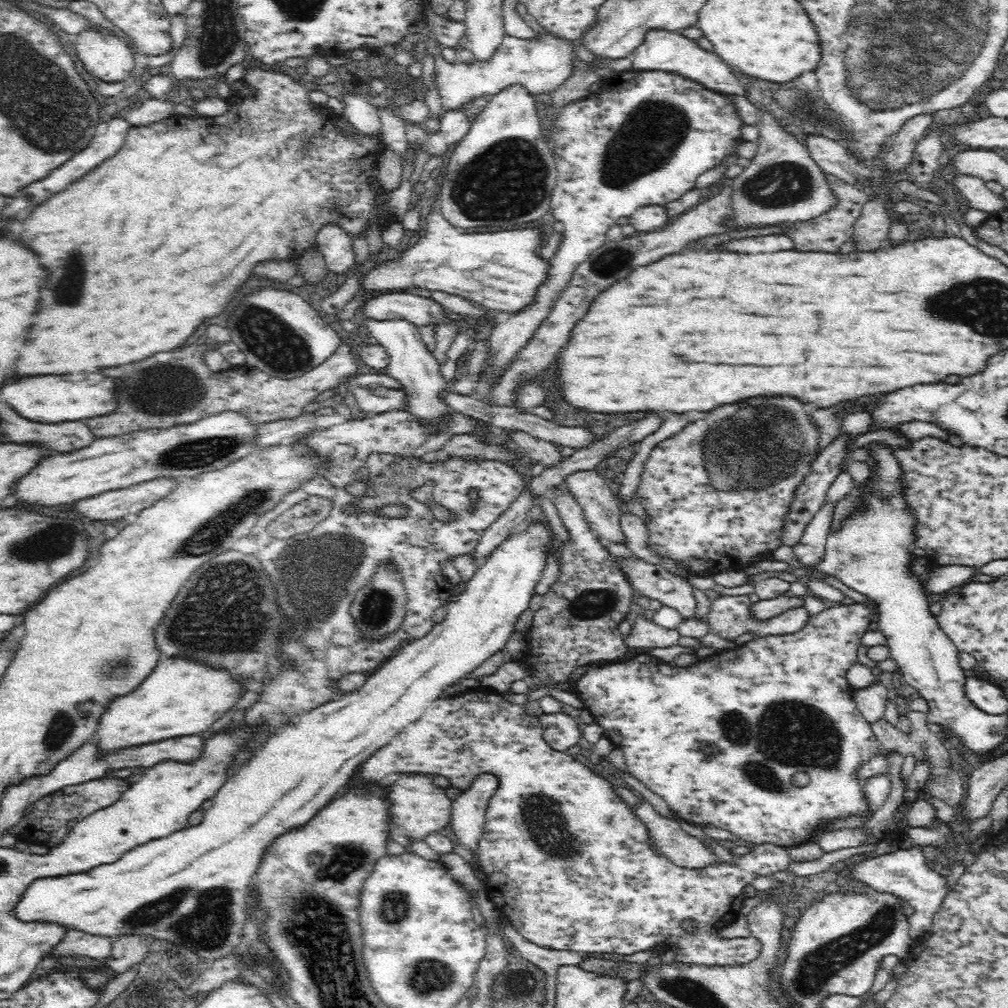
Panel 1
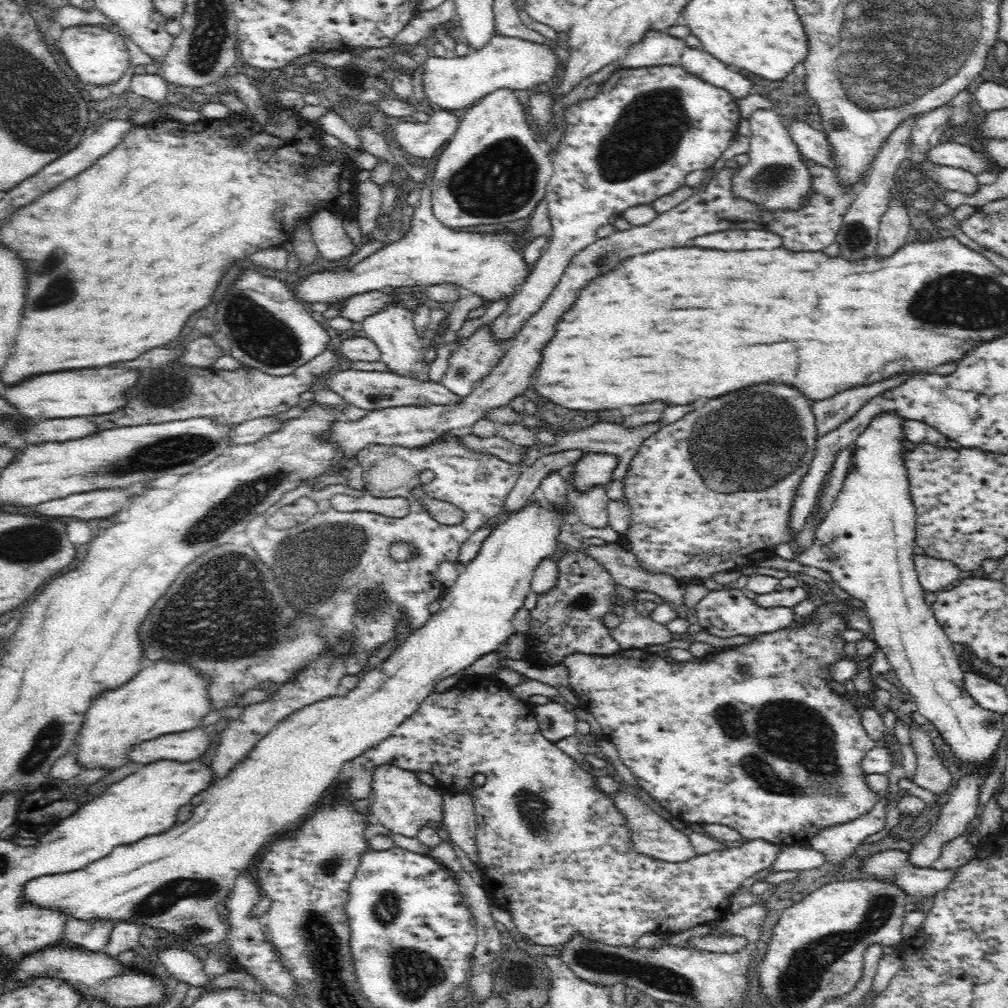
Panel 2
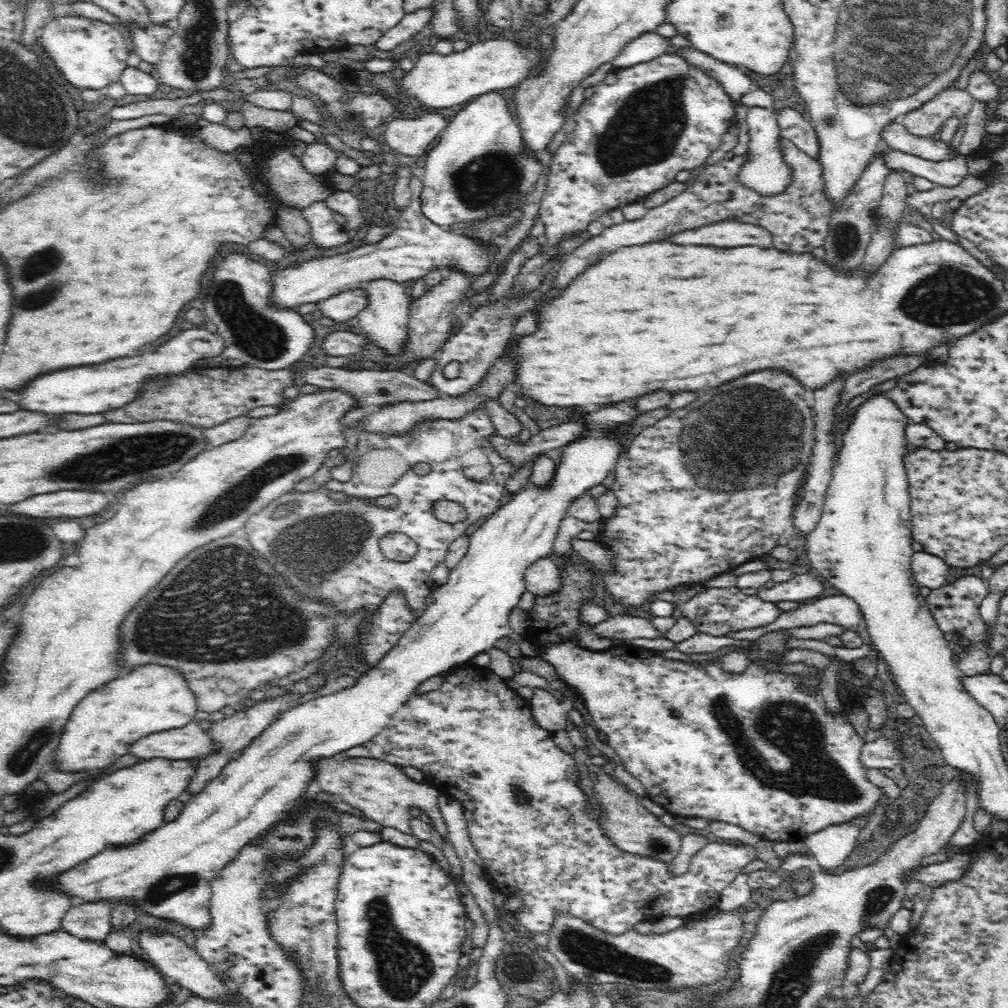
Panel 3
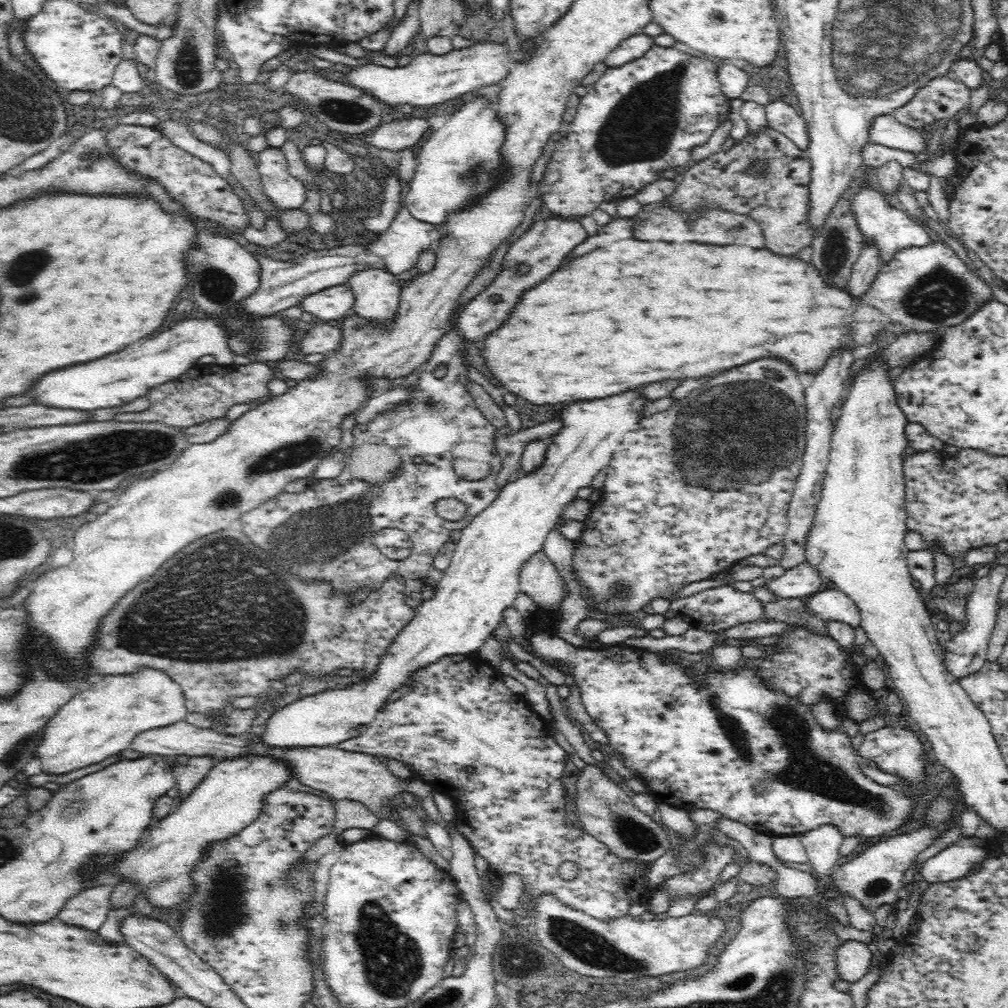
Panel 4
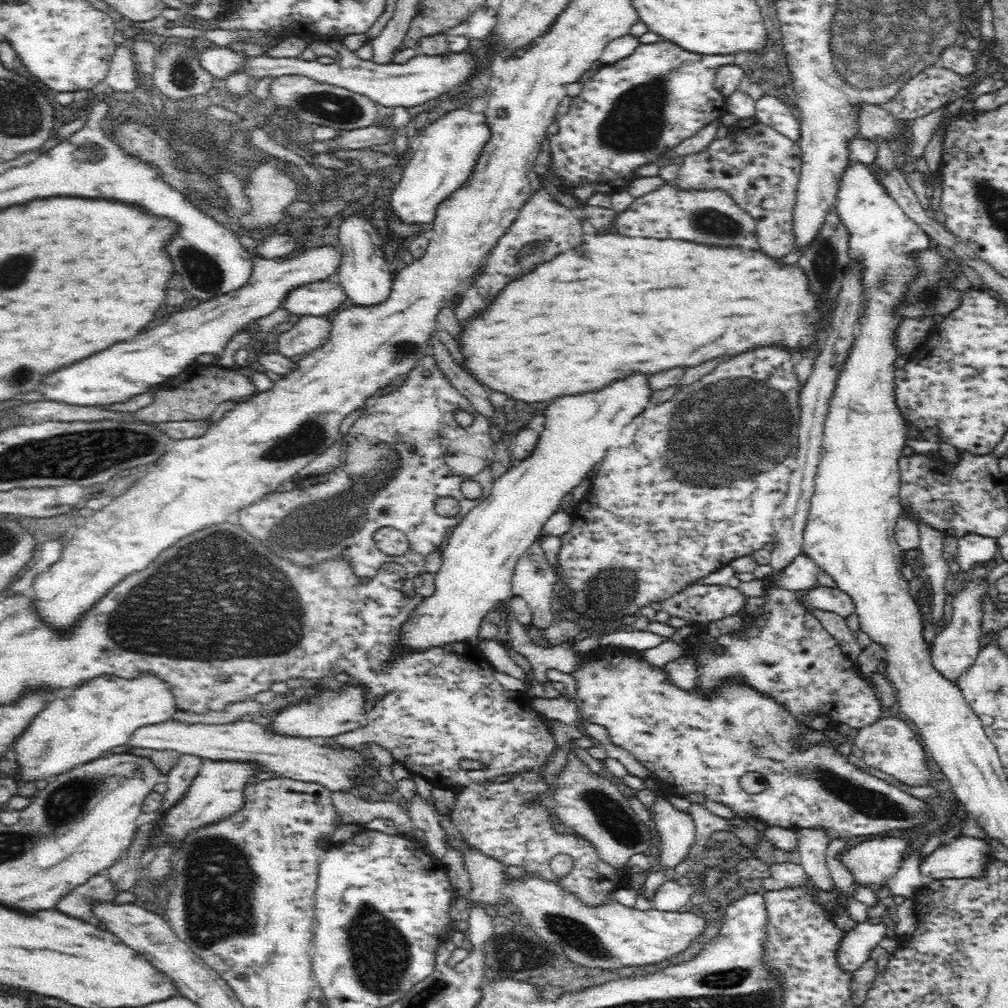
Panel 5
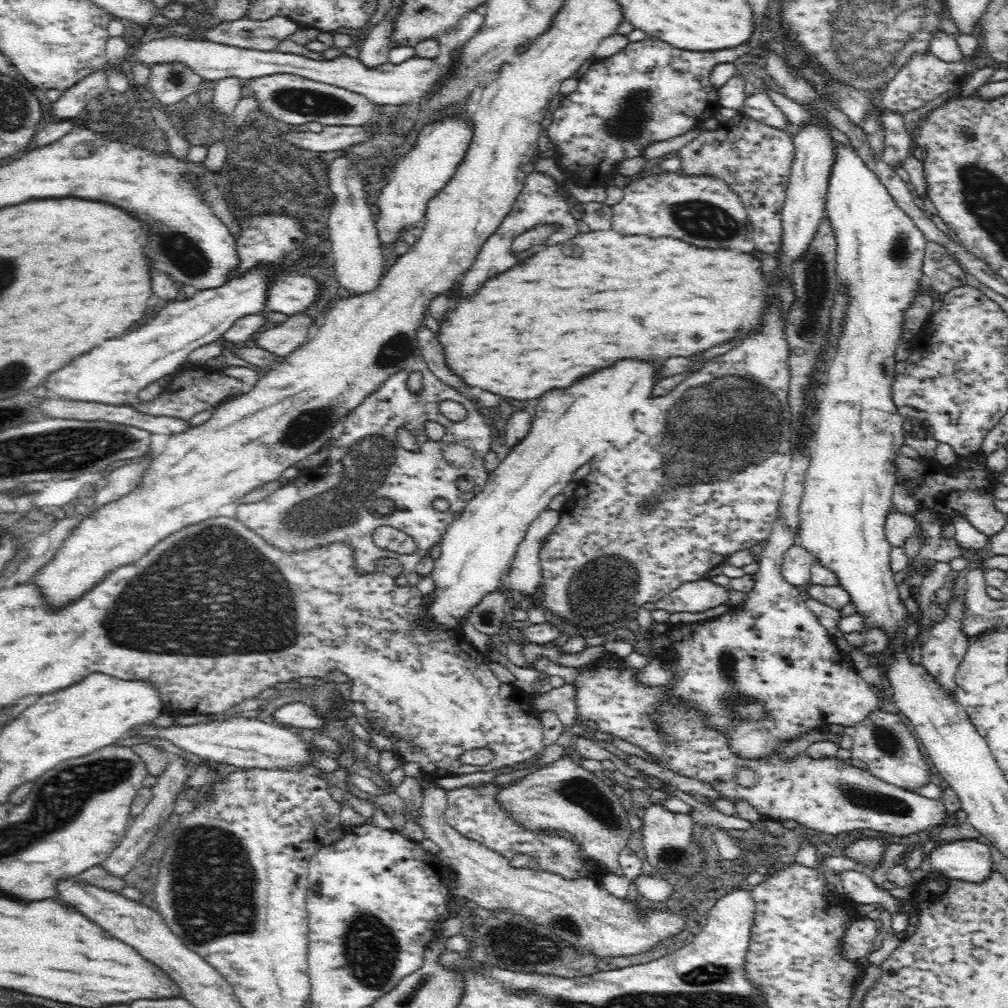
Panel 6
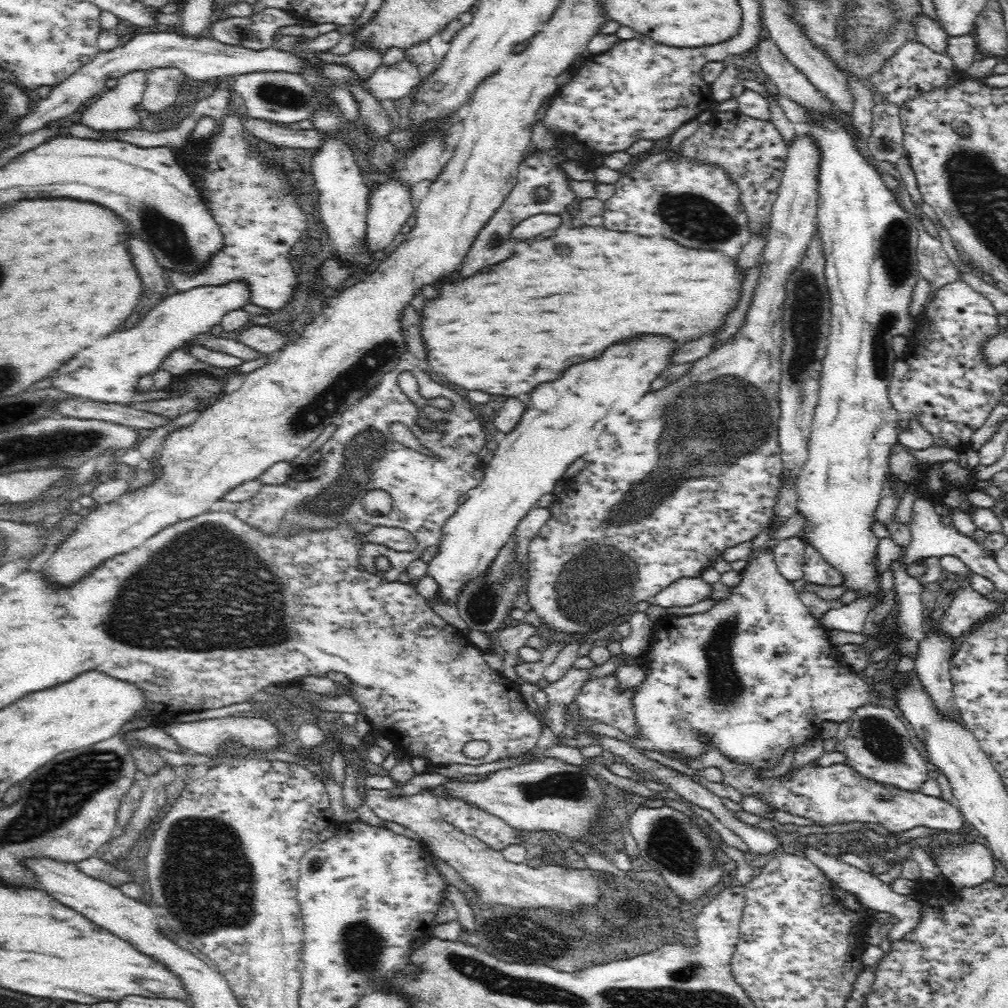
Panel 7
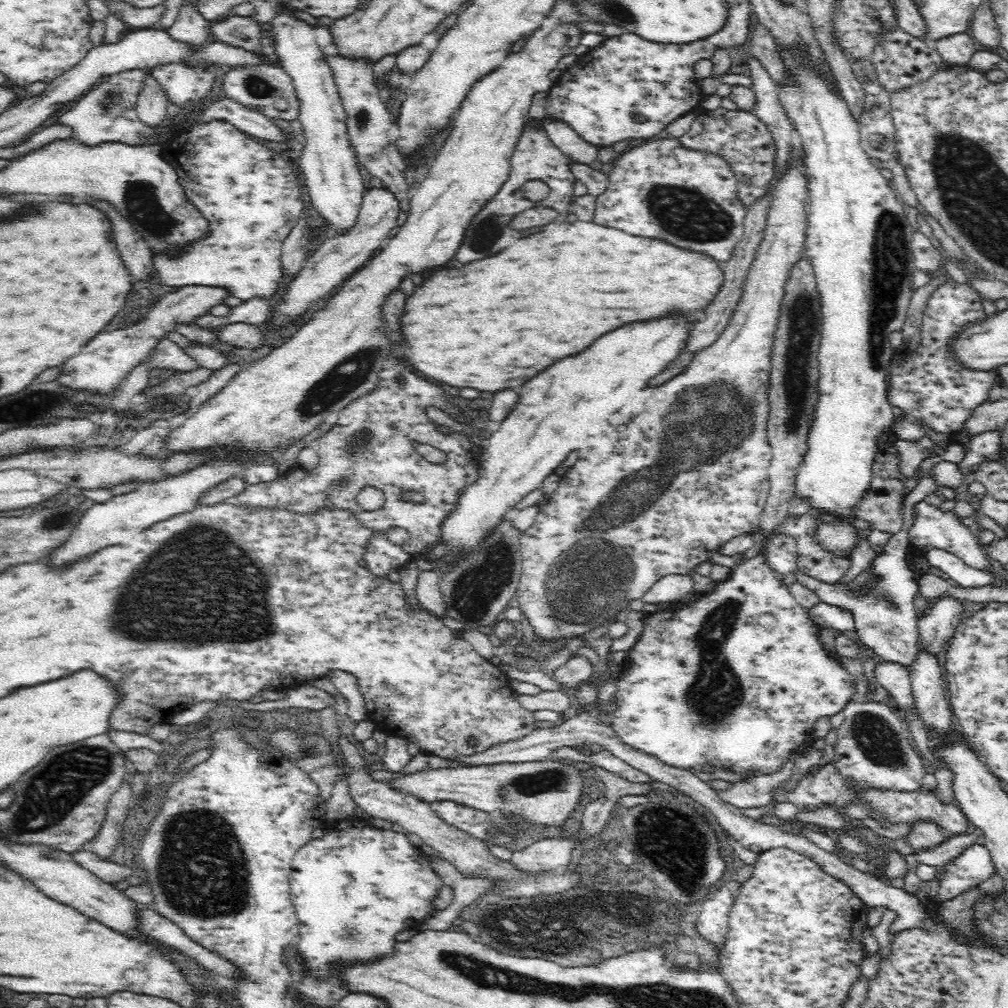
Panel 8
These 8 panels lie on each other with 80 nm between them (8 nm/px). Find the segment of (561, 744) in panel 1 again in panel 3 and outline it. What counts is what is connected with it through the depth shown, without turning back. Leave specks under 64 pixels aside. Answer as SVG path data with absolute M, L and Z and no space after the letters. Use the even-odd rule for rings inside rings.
M532 688L532 698L529 703L533 718L552 734L563 730L566 718L569 720L569 713L575 710L569 697L563 696L558 701L549 691L542 688Z

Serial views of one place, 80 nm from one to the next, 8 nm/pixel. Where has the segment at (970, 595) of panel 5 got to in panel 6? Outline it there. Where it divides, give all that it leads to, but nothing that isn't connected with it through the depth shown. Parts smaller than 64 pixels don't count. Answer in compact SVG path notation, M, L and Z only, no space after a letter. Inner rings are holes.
M952 599L949 608L946 610L946 617L941 622L933 624L920 639L922 640L920 664L927 670L928 676L931 676L931 679L947 696L955 696L955 668L969 643L969 637L959 631L959 618L964 617L961 616L962 611L961 599Z

